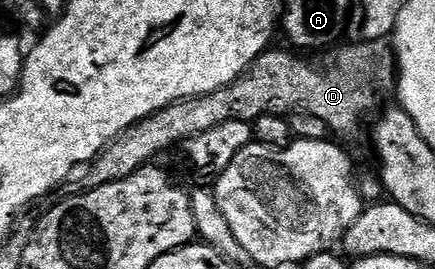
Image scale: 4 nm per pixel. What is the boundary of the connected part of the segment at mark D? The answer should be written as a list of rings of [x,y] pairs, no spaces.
[[[384,40],[357,42],[357,46],[348,46],[341,52],[340,62],[326,67],[325,70],[307,62],[304,59],[307,57],[291,49],[265,50],[258,56],[258,60],[254,60],[254,64],[250,64],[250,68],[246,68],[246,72],[242,72],[242,76],[238,76],[238,80],[234,80],[230,85],[197,98],[187,98],[170,104],[119,134],[115,141],[98,155],[95,162],[87,167],[87,185],[105,186],[118,180],[126,180],[126,176],[149,165],[163,150],[168,150],[179,142],[180,145],[187,143],[189,138],[210,132],[210,128],[218,128],[227,122],[251,124],[267,114],[291,116],[297,113],[318,116],[318,120],[323,120],[333,135],[354,137],[363,128],[368,113],[381,109],[380,97],[391,90],[393,93],[398,86],[398,59],[395,49]]]

